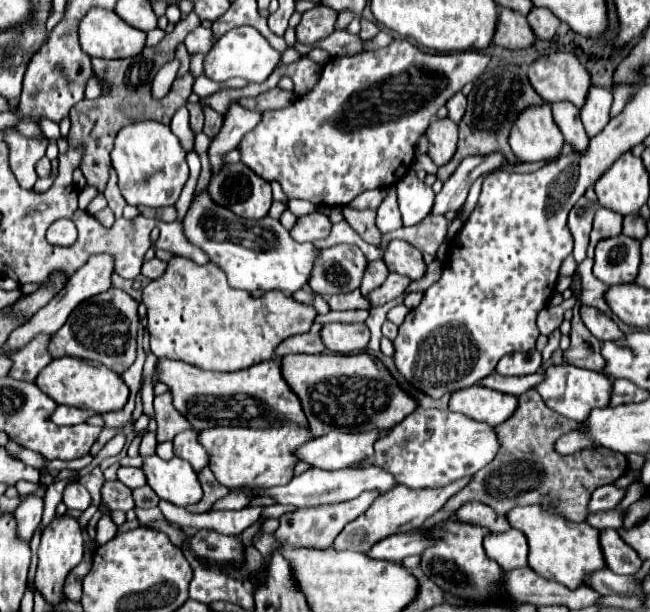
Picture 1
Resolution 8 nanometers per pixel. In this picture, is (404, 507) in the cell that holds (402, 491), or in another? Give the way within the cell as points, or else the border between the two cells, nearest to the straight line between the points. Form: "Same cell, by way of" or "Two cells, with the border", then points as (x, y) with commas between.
Same cell, by way of (410, 509)

